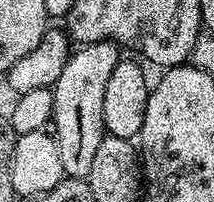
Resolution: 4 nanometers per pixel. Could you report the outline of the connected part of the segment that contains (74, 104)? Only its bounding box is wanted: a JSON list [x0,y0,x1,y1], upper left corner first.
[51,41,121,179]

